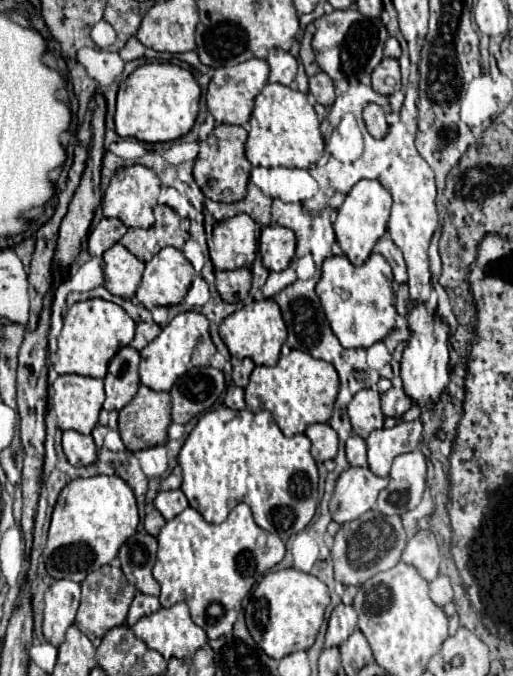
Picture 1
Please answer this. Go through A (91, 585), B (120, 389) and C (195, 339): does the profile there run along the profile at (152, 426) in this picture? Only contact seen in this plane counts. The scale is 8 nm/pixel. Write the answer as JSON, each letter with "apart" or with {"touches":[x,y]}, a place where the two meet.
{"A":"apart","B":{"touches":[131,399]},"C":{"touches":[153,389]}}

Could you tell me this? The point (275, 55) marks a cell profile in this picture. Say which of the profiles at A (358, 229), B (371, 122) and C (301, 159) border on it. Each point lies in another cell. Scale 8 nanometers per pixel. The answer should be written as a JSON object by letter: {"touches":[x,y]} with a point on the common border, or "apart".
{"A":"apart","B":"apart","C":{"touches":[279,83]}}

